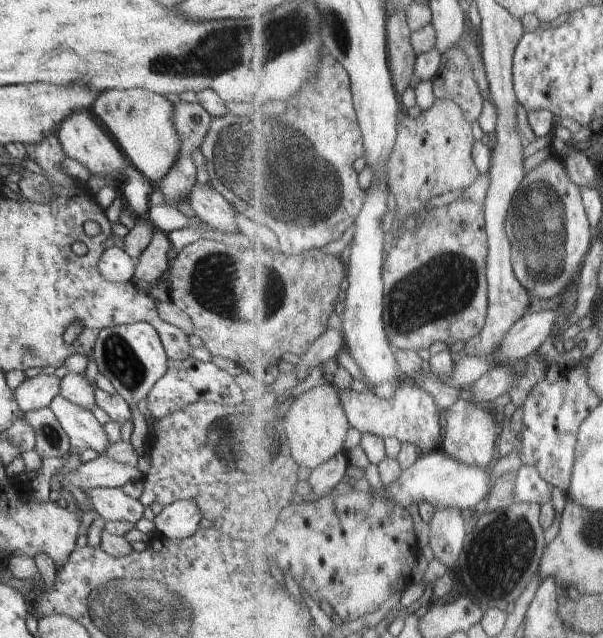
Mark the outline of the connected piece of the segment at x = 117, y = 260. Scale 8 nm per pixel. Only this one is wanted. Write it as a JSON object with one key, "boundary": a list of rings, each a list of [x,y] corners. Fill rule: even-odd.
{"boundary":[[[115,246],[105,249],[104,255],[98,263],[98,271],[104,279],[122,281],[122,283],[131,281],[135,267],[136,261],[132,260],[126,251]]]}

